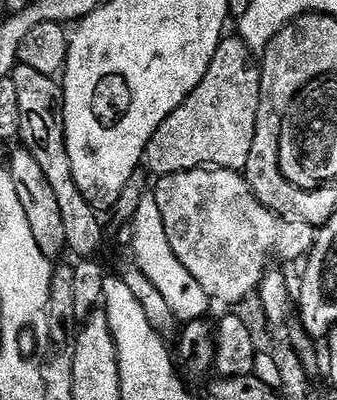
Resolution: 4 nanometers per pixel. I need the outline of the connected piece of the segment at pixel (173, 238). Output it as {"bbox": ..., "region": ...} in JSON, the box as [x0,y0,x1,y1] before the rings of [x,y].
{"bbox":[156,167,314,307],"region":[[[206,167],[186,173],[172,173],[160,178],[156,184],[159,212],[163,215],[163,227],[167,227],[167,240],[171,243],[171,251],[179,255],[179,263],[183,263],[183,267],[187,267],[187,271],[195,275],[199,287],[207,291],[209,298],[229,305],[225,307],[233,307],[236,301],[241,301],[244,297],[252,298],[256,294],[258,285],[270,268],[269,260],[272,257],[278,257],[281,261],[300,262],[313,247],[314,226],[285,221],[267,207],[263,207],[259,199],[255,199],[251,187],[240,172]]]}

